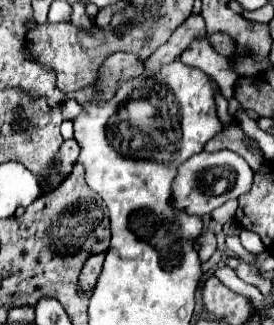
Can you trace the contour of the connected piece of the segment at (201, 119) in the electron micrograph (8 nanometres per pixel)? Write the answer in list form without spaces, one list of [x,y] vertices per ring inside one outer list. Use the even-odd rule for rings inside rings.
[[[173,60],[169,66],[163,66],[157,72],[157,82],[165,82],[165,86],[177,94],[177,106],[181,106],[181,142],[177,142],[177,154],[173,154],[173,162],[177,158],[191,158],[193,154],[203,152],[205,142],[221,132],[215,108],[215,94],[219,90],[217,84],[203,70],[191,68],[181,60]]]

